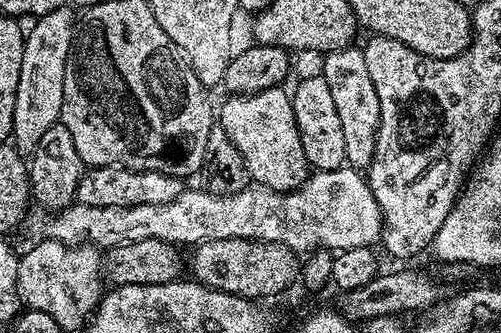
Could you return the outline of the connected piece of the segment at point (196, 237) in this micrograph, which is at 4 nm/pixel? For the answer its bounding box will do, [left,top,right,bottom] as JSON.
[46,164,383,252]

